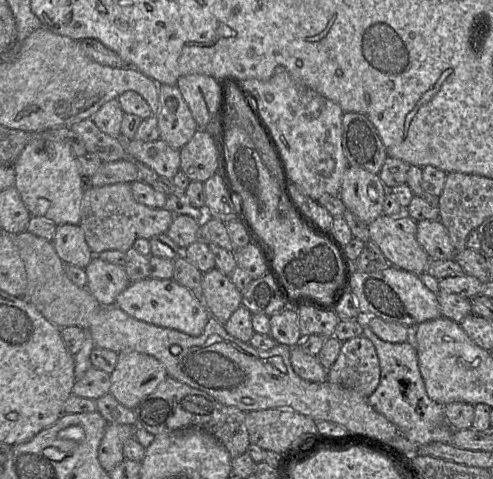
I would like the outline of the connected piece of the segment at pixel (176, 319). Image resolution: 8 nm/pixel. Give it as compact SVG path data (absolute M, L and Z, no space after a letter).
M149 277L144 280L131 282L118 295L115 306L137 320L160 327L175 329L191 336L201 335L210 318L209 310L204 302L174 279Z

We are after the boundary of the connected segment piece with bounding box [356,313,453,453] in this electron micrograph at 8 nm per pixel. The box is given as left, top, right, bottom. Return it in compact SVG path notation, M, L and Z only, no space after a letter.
M360 313L356 321L363 327L363 336L367 337L374 345L380 365L380 382L376 390L367 397L367 402L388 421L394 424L401 436L411 443L415 453L421 453L421 448L429 443L442 442L451 443L452 428L448 425L444 406L432 399L426 393L423 378L421 376L417 350L412 342L390 343L380 339L370 328L367 321L367 315Z

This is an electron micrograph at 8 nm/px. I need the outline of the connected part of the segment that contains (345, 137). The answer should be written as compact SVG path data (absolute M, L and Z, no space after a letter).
M357 112L343 114L342 148L349 166L365 169L376 175L388 157L375 126Z

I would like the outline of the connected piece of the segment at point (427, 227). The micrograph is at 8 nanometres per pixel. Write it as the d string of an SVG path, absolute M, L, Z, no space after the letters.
M439 219L418 221L416 237L430 259L454 259L456 249L450 240L447 229Z

